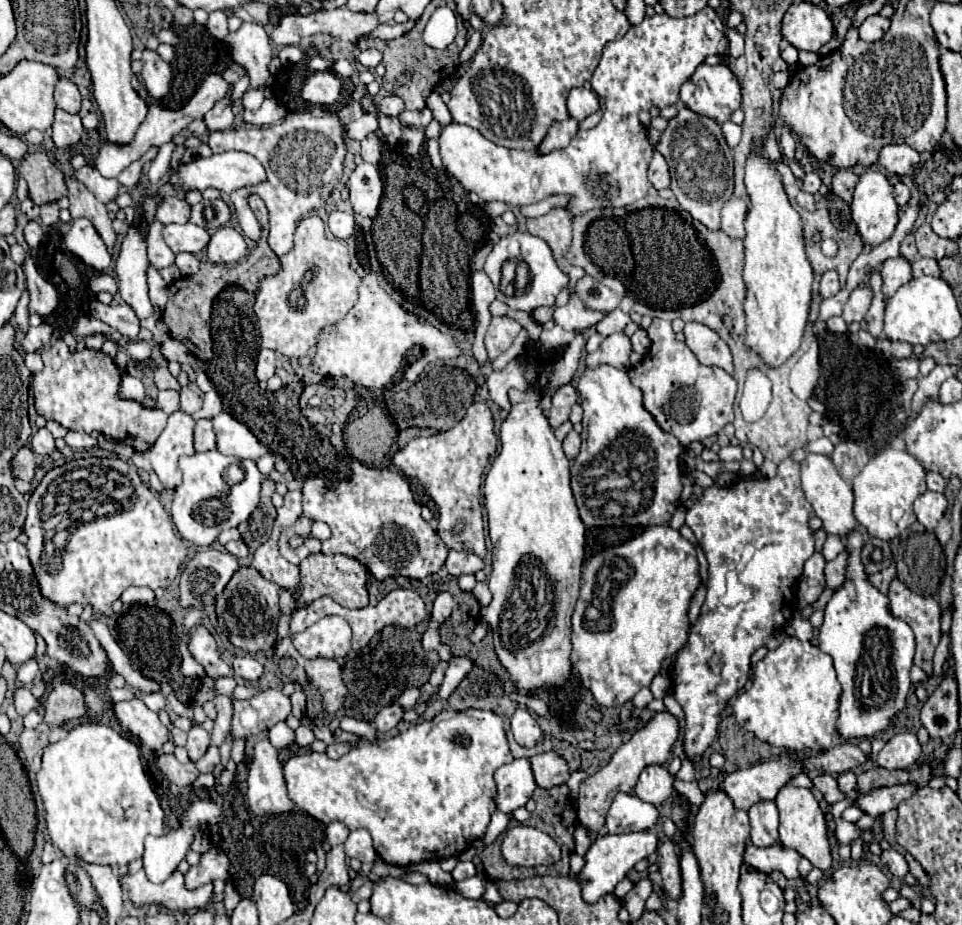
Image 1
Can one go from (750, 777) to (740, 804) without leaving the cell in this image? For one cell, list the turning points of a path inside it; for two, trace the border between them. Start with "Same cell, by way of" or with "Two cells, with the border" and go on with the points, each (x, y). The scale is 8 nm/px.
Same cell, by way of (743, 788)

